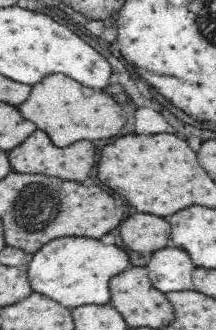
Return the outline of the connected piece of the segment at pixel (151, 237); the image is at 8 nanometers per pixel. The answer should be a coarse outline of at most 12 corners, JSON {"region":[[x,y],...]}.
{"region":[[149,213],[121,223],[125,245],[139,253],[167,247],[171,225]]}

